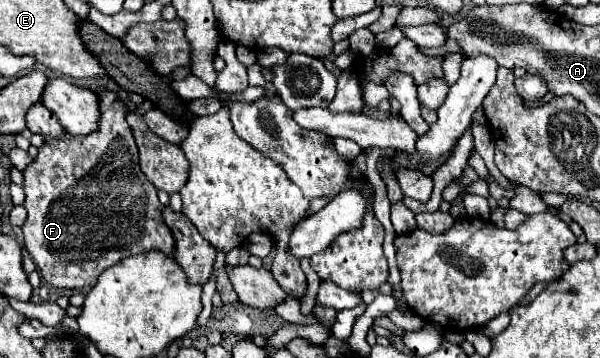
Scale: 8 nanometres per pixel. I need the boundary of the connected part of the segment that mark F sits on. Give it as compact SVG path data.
M99 91L99 129L89 135L65 133L59 139L47 137L39 147L37 157L23 171L23 189L27 221L23 225L25 249L35 261L45 283L59 289L83 289L93 287L101 271L113 263L143 253L147 249L159 249L165 255L173 255L173 235L161 217L163 205L159 203L153 183L147 181L139 169L139 157L135 139L125 121L129 105L113 91Z

